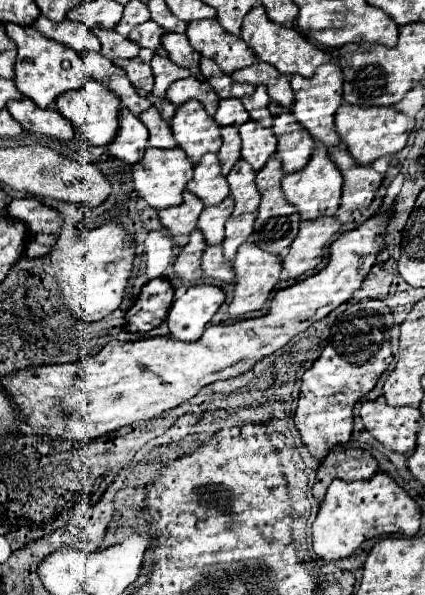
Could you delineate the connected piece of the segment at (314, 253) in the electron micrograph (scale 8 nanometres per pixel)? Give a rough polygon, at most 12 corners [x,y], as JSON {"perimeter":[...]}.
{"perimeter":[[337,217],[303,221],[283,255],[283,277],[297,279],[317,267]]}

